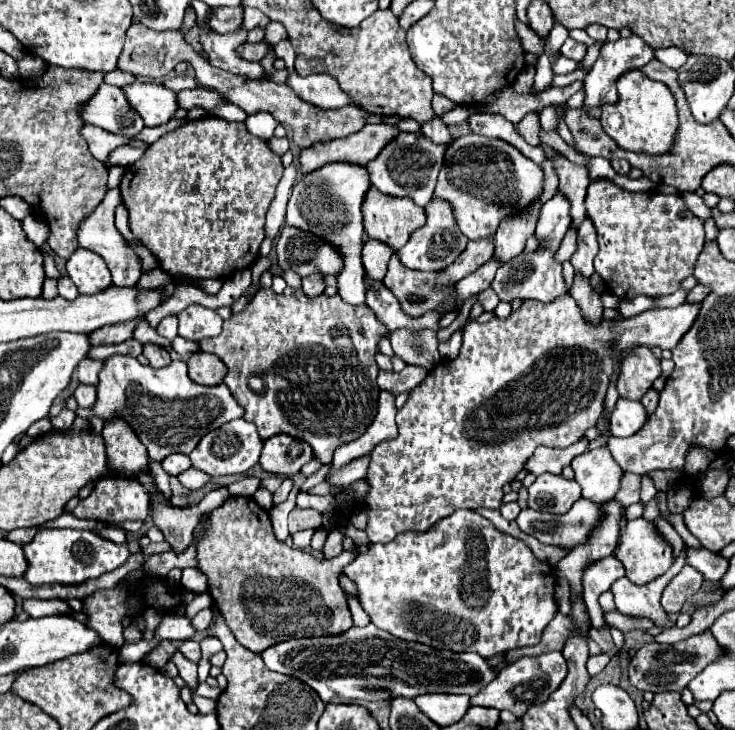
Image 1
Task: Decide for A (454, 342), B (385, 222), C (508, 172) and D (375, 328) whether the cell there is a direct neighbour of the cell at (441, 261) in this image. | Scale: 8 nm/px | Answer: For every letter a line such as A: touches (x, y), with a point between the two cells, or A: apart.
A: apart
B: touches (416, 228)
C: touches (454, 215)
D: apart

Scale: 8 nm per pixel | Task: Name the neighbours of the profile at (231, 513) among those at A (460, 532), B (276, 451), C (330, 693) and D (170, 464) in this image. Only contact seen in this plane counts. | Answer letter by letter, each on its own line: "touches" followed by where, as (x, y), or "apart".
A: touches (349, 563)
B: apart
C: touches (305, 636)
D: apart

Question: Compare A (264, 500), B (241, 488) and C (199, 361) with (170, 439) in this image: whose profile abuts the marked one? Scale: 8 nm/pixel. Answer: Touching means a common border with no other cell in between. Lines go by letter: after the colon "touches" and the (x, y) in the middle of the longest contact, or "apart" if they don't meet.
A: apart
B: apart
C: touches (198, 382)

